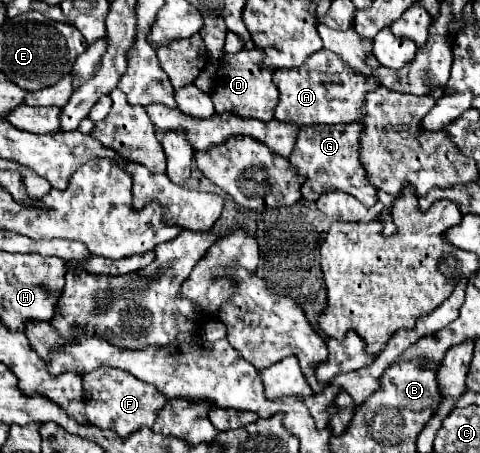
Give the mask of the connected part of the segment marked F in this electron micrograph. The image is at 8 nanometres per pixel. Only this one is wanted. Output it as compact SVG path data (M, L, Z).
M101 366L89 374L83 374L83 392L85 392L85 416L91 424L99 428L115 430L119 436L129 436L143 426L153 426L157 414L167 404L167 398L157 392L153 384L137 380L125 370Z

